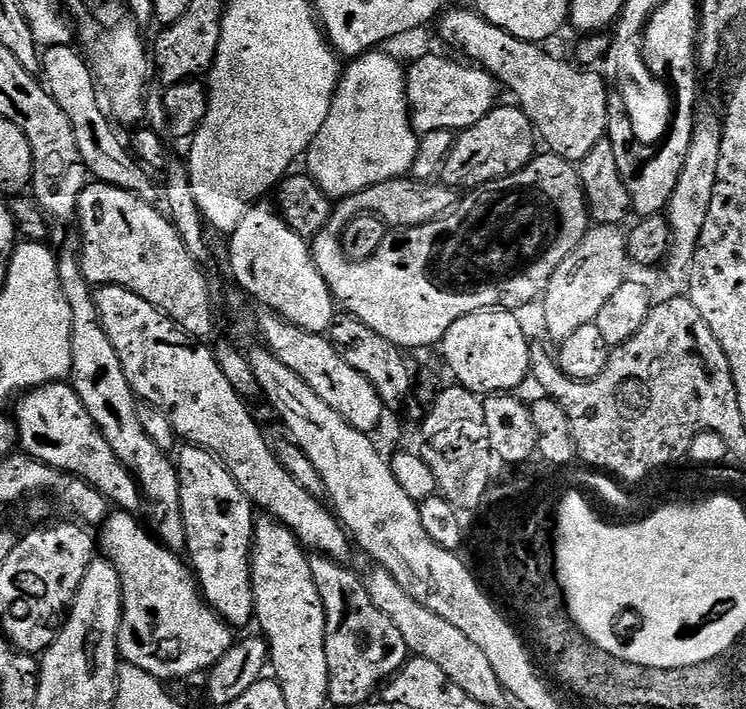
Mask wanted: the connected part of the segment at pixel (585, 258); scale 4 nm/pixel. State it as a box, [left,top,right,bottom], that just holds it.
[542,226,629,342]

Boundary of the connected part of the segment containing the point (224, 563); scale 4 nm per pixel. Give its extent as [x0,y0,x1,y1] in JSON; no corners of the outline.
[179,446,256,630]

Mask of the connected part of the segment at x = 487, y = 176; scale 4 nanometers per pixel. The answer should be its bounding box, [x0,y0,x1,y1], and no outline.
[442,106,538,190]

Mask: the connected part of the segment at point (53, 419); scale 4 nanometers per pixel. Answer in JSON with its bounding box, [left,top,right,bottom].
[14,382,142,514]

